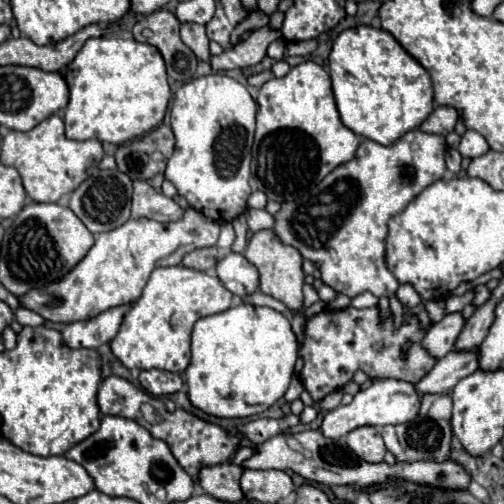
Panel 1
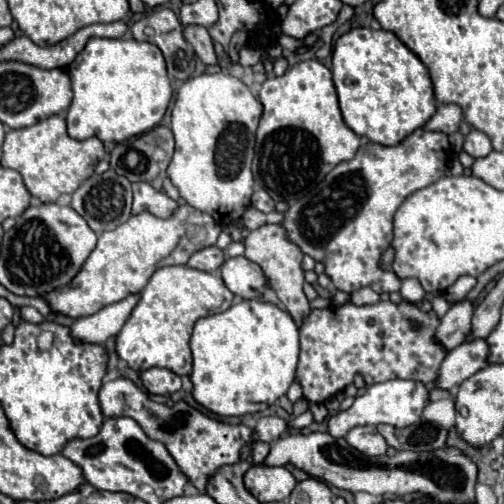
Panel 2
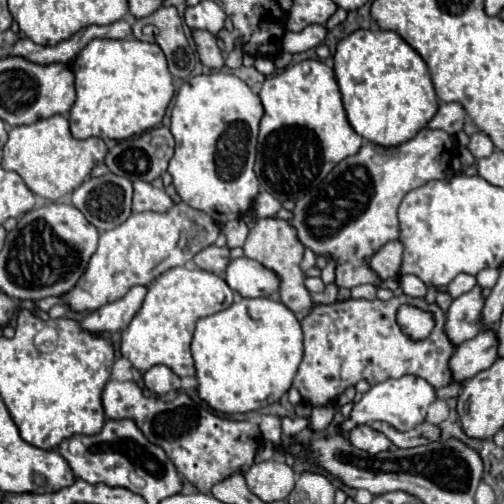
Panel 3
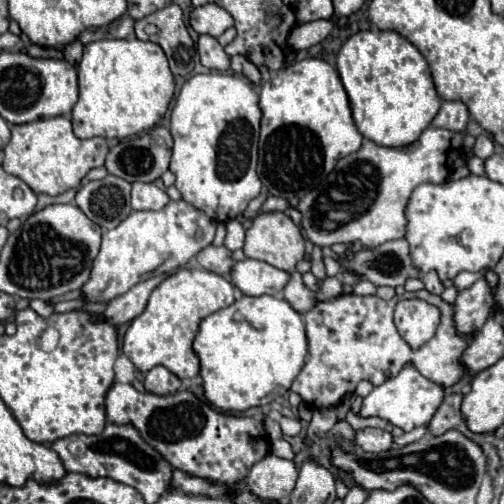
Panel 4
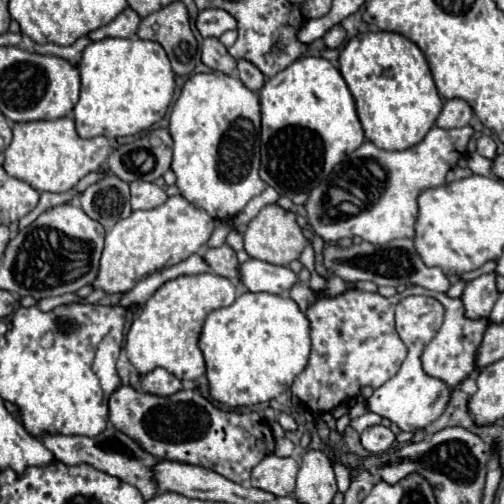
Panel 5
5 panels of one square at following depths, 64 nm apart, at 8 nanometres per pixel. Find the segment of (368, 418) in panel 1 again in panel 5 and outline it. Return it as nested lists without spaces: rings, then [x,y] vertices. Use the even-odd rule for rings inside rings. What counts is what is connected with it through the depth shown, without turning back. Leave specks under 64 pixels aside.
[[[410,354],[404,360],[398,374],[374,390],[374,394],[366,402],[366,408],[368,412],[388,418],[400,430],[414,432],[414,430],[424,430],[428,424],[432,424],[444,412],[448,400],[450,400],[450,388],[442,380],[426,376],[420,358],[416,354]]]

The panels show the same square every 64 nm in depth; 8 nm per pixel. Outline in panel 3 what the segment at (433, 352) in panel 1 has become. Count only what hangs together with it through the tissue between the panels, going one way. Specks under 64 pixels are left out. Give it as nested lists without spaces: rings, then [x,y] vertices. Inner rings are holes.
[[[480,286],[462,294],[452,302],[450,310],[446,312],[446,324],[444,324],[444,332],[452,342],[452,346],[458,346],[464,340],[474,338],[480,332],[482,306],[484,306],[484,300],[480,294]]]

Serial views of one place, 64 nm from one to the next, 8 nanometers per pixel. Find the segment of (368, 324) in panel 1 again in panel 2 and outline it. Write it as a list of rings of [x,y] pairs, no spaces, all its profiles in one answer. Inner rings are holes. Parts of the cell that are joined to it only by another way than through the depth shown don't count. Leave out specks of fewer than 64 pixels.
[[[402,300],[400,304],[378,302],[372,306],[354,306],[352,302],[340,308],[324,308],[312,310],[310,316],[300,326],[300,362],[296,370],[296,378],[302,384],[304,398],[310,402],[326,402],[334,394],[342,392],[348,384],[354,382],[356,374],[362,374],[366,384],[386,382],[392,378],[418,380],[430,384],[436,376],[436,368],[442,364],[446,352],[432,340],[432,332],[436,330],[438,318],[434,312],[422,312],[416,304]]]

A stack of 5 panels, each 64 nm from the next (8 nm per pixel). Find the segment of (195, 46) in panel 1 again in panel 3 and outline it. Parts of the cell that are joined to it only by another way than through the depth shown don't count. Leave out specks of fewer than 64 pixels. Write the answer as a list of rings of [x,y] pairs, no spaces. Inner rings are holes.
[[[192,30],[192,38],[196,42],[196,50],[198,50],[198,56],[204,66],[208,66],[208,68],[224,66],[224,56],[216,46],[214,34],[210,34],[208,30]]]

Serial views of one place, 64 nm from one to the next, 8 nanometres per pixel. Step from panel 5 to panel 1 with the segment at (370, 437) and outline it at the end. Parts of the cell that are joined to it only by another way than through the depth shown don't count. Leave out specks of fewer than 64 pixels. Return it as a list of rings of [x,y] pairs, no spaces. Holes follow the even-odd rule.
[[[362,426],[352,430],[346,436],[346,444],[350,446],[350,450],[360,456],[364,462],[370,464],[380,464],[384,460],[386,448],[384,448],[384,440],[380,436],[380,430],[374,426]]]

